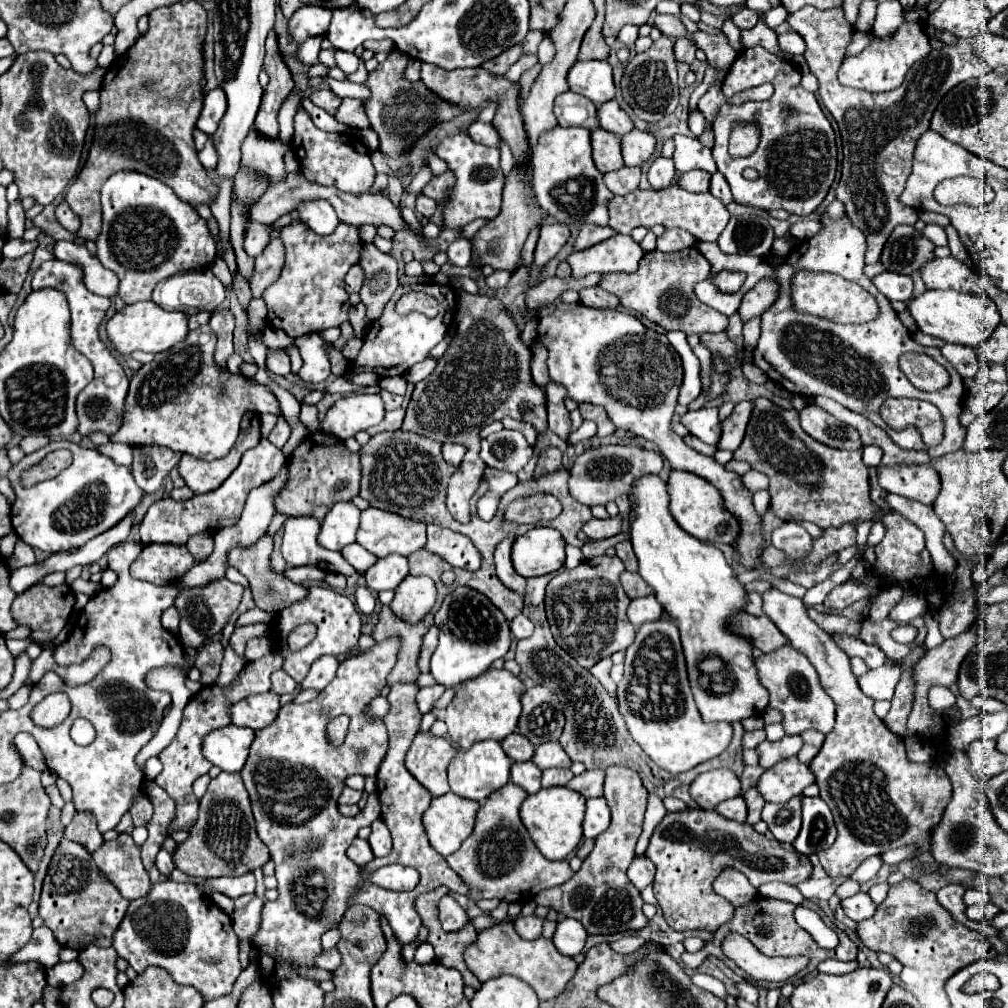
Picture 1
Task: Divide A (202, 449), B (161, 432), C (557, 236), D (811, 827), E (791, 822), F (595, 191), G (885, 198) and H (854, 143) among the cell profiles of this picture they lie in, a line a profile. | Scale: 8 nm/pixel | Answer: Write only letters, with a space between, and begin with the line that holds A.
A B
C
D
E
F
G H

